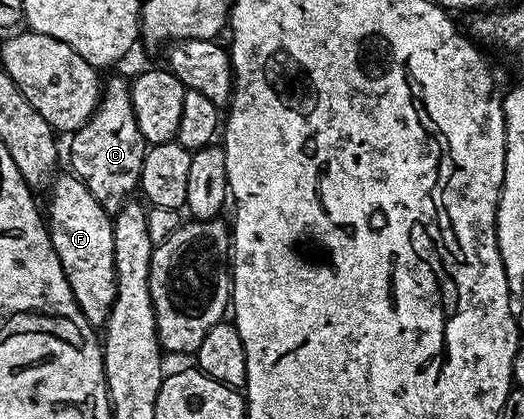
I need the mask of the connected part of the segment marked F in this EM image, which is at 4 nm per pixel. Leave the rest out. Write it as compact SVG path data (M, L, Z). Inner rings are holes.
M59 173L48 187L50 207L45 207L44 218L48 223L52 248L56 248L56 256L60 256L60 268L64 268L64 276L68 280L68 288L72 288L72 296L76 296L76 304L80 312L84 312L91 326L102 328L110 315L112 304L116 300L116 264L114 263L114 224L111 215L88 192L88 188L73 173Z

